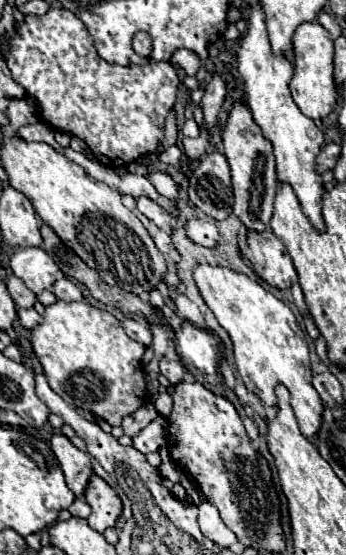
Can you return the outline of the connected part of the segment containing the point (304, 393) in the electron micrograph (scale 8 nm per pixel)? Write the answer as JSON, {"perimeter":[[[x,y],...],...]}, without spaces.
{"perimeter":[[[198,265],[194,271],[194,281],[206,301],[206,305],[216,315],[218,323],[230,333],[234,343],[234,357],[238,373],[250,393],[260,397],[266,405],[276,409],[276,385],[284,385],[292,395],[292,407],[298,417],[302,435],[314,443],[322,421],[322,399],[312,387],[310,373],[310,351],[302,329],[288,305],[276,299],[256,281],[242,273],[234,273],[226,267]]]}

